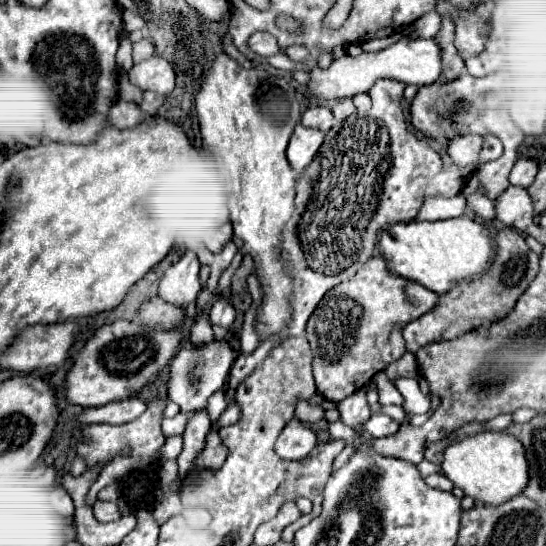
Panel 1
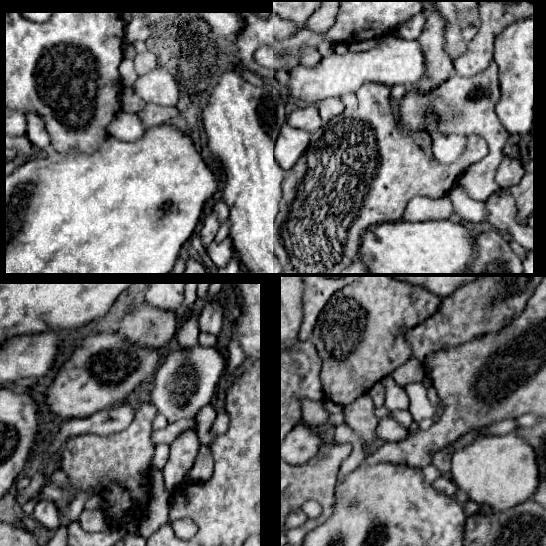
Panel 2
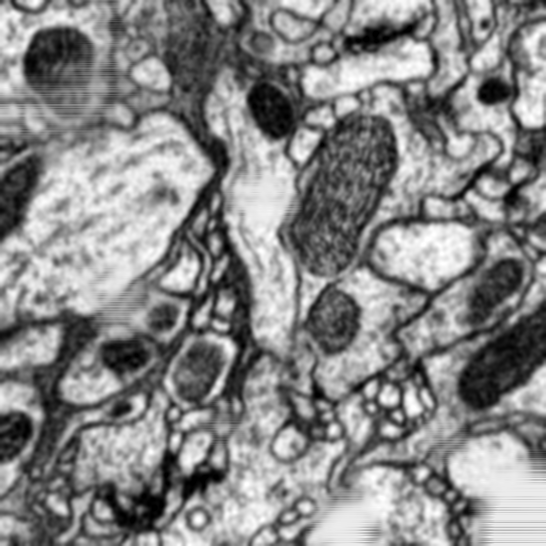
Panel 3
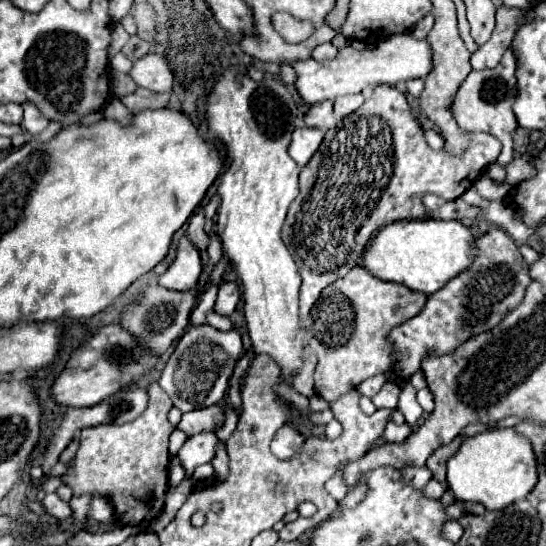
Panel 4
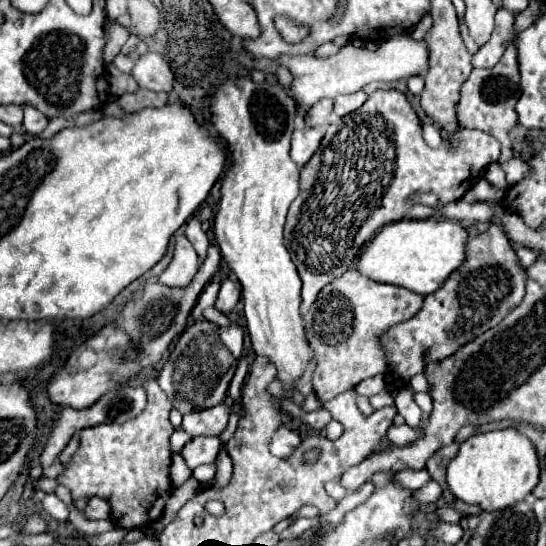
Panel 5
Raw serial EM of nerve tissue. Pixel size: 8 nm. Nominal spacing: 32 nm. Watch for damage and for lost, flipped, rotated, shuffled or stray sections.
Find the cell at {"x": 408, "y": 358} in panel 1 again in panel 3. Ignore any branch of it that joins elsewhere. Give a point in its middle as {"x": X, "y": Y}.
{"x": 398, "y": 373}

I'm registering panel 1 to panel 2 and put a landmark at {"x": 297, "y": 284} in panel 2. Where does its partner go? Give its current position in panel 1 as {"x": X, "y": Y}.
{"x": 290, "y": 281}

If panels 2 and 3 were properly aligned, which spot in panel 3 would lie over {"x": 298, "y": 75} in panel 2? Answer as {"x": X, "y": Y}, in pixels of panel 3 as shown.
{"x": 312, "y": 74}

